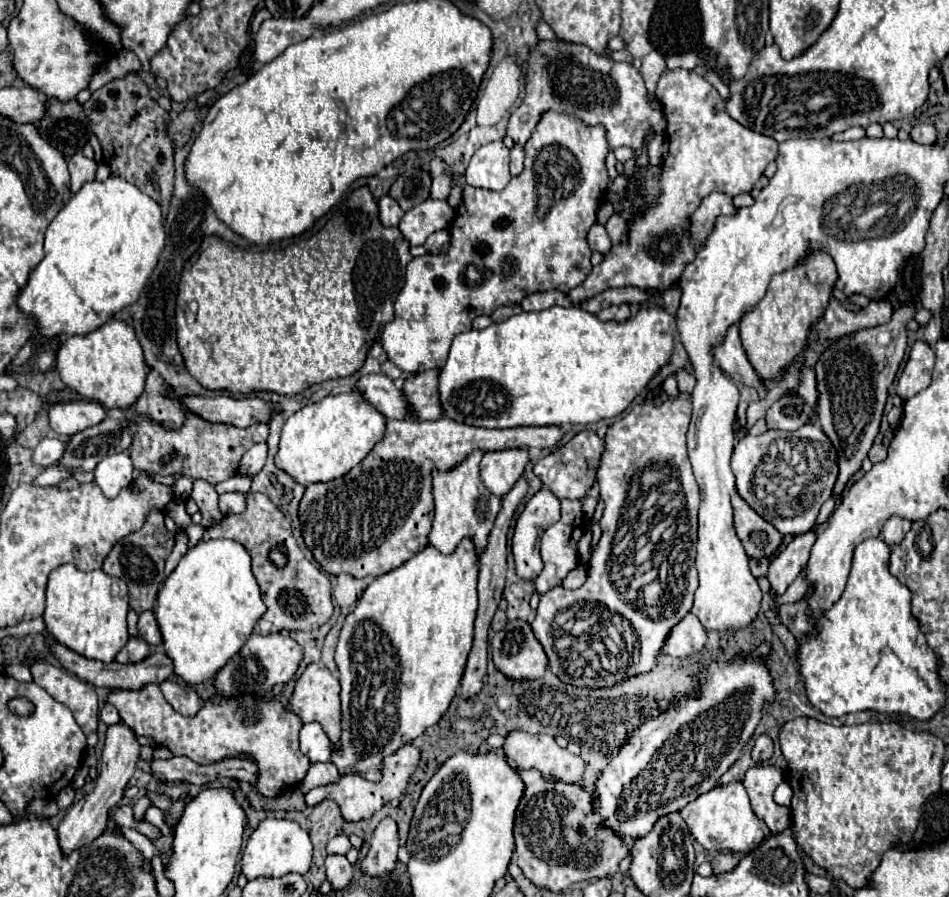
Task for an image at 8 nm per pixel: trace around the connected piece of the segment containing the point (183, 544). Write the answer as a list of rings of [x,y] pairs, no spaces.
[[[184,529],[182,533],[176,535],[176,547],[174,547],[172,555],[170,555],[168,561],[166,561],[166,575],[172,573],[172,569],[178,565],[180,557],[182,557],[186,551],[188,551],[188,535],[186,535],[186,529]]]

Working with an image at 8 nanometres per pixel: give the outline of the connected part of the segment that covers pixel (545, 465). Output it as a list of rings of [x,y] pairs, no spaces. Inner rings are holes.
[[[582,431],[572,441],[562,445],[558,451],[540,459],[534,465],[534,475],[558,497],[558,499],[582,499],[596,483],[596,469],[604,453],[604,439],[594,431]]]

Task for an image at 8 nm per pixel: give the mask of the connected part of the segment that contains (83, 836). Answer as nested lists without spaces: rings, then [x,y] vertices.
[[[110,725],[106,733],[106,745],[102,751],[102,765],[100,765],[100,777],[96,779],[96,787],[92,793],[84,795],[80,801],[76,801],[68,813],[64,815],[60,827],[58,827],[58,837],[60,837],[60,847],[64,853],[70,853],[86,843],[92,843],[104,829],[106,829],[106,819],[114,807],[118,807],[120,799],[124,797],[124,789],[128,785],[128,779],[132,777],[138,761],[138,749],[140,745],[136,743],[134,731],[124,725]]]

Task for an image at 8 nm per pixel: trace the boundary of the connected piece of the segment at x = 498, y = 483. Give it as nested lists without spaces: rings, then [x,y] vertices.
[[[502,449],[488,451],[480,463],[480,475],[484,485],[498,497],[506,495],[512,485],[522,477],[528,463],[526,449]]]

